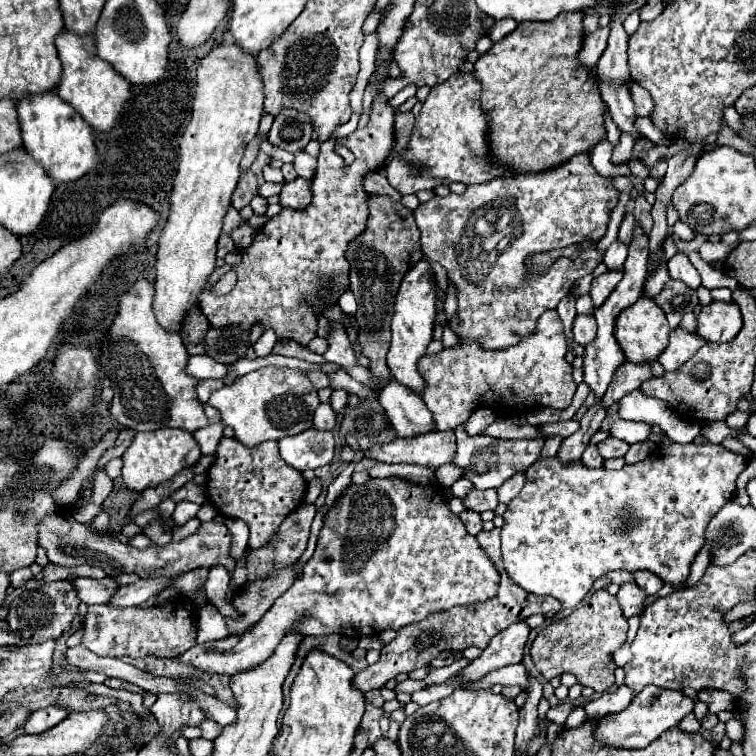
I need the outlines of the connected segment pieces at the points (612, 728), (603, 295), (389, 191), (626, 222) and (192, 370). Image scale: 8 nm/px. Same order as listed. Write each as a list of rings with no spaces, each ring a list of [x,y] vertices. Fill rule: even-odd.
[[[645,686],[645,690],[635,694],[635,698],[625,710],[599,718],[595,722],[593,738],[611,748],[645,748],[653,740],[657,740],[665,730],[675,728],[693,710],[693,704],[695,702],[683,692],[665,690],[657,686]]]
[[[605,272],[605,274],[597,276],[593,280],[591,292],[589,292],[589,296],[593,300],[593,308],[599,308],[619,282],[621,282],[621,272]]]
[[[369,172],[367,176],[365,176],[365,180],[363,180],[363,190],[365,192],[375,192],[375,194],[387,194],[387,196],[391,196],[393,200],[401,200],[401,194],[397,192],[397,190],[393,190],[391,186],[389,186],[389,182],[387,182],[387,178],[383,176],[383,174],[379,174],[379,172]]]
[[[625,214],[623,222],[621,222],[621,228],[619,228],[619,238],[617,240],[621,240],[621,244],[629,246],[631,240],[633,240],[631,238],[633,230],[635,230],[635,218],[633,218],[633,214]]]
[[[189,356],[189,362],[187,362],[187,372],[193,376],[193,378],[223,378],[225,372],[227,372],[227,366],[225,364],[219,364],[215,360],[211,360],[209,356]]]

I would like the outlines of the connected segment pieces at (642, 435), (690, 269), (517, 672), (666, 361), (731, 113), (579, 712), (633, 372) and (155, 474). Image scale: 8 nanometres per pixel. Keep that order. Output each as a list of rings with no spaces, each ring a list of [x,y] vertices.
[[[615,420],[611,424],[611,436],[617,436],[619,440],[625,440],[627,444],[633,442],[645,442],[651,434],[651,426],[643,422],[627,422],[627,420]]]
[[[675,254],[669,262],[669,276],[673,280],[681,280],[685,282],[689,288],[699,288],[701,286],[701,276],[697,272],[697,268],[689,262],[687,254]]]
[[[519,662],[519,664],[515,664],[515,666],[505,666],[505,668],[493,670],[493,672],[489,672],[483,680],[473,682],[473,684],[465,684],[465,686],[471,688],[471,690],[477,690],[477,688],[491,688],[493,684],[519,686],[521,690],[527,690],[527,686],[529,686],[529,674],[527,674],[525,666]]]
[[[677,328],[677,330],[671,332],[669,346],[661,352],[659,362],[663,364],[663,368],[665,368],[667,372],[679,370],[681,364],[685,364],[689,358],[693,358],[693,354],[695,354],[703,344],[705,344],[705,340],[703,340],[699,334],[691,334],[691,332],[685,332],[685,330]]]
[[[733,105],[727,106],[723,112],[727,125],[735,132],[739,132],[742,129],[742,121],[741,116],[735,110],[735,107]]]
[[[577,706],[577,708],[569,714],[569,718],[565,720],[565,728],[575,728],[575,726],[581,726],[585,720],[587,720],[587,714],[585,714],[583,706]]]
[[[623,362],[623,364],[615,370],[613,382],[609,384],[609,390],[605,392],[605,398],[601,398],[601,406],[603,406],[603,408],[609,408],[611,404],[619,402],[625,394],[637,390],[645,380],[653,378],[651,366],[653,366],[653,362],[641,362],[641,364]]]
[[[161,428],[155,432],[137,432],[131,446],[125,450],[123,458],[123,482],[129,490],[143,492],[145,488],[159,486],[161,482],[173,478],[185,466],[193,466],[201,458],[199,444],[195,442],[193,434],[187,430],[175,428]]]

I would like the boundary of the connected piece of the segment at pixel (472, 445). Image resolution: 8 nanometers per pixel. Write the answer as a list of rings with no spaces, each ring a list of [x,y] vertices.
[[[461,426],[455,430],[455,434],[457,434],[457,452],[451,464],[461,468],[465,472],[465,478],[471,480],[473,486],[479,490],[499,488],[515,472],[527,470],[533,462],[537,462],[539,452],[543,448],[543,440],[501,440],[483,434],[469,436]]]

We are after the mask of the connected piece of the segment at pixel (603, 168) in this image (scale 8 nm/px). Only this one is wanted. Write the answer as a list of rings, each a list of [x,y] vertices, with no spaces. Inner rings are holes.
[[[603,138],[601,144],[597,144],[597,146],[591,150],[591,164],[593,164],[593,168],[595,168],[601,176],[617,176],[617,174],[629,176],[629,174],[631,174],[629,168],[611,164],[611,150],[613,150],[613,144],[611,144],[607,138]]]

